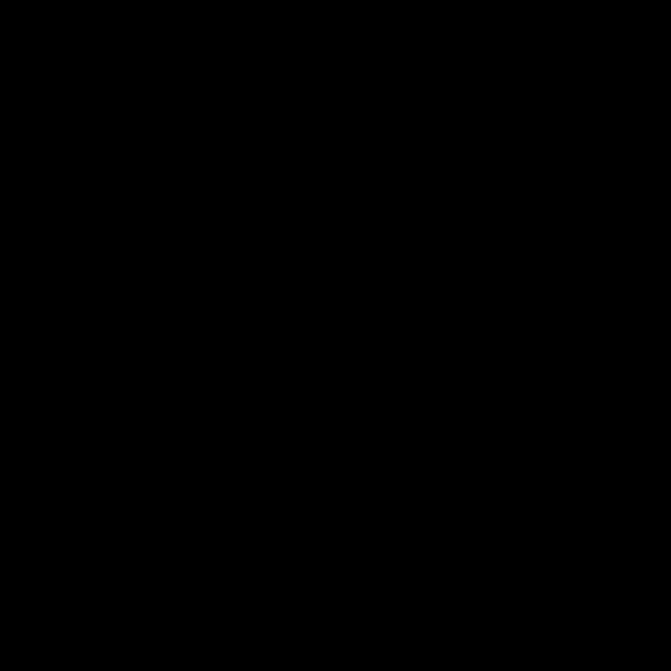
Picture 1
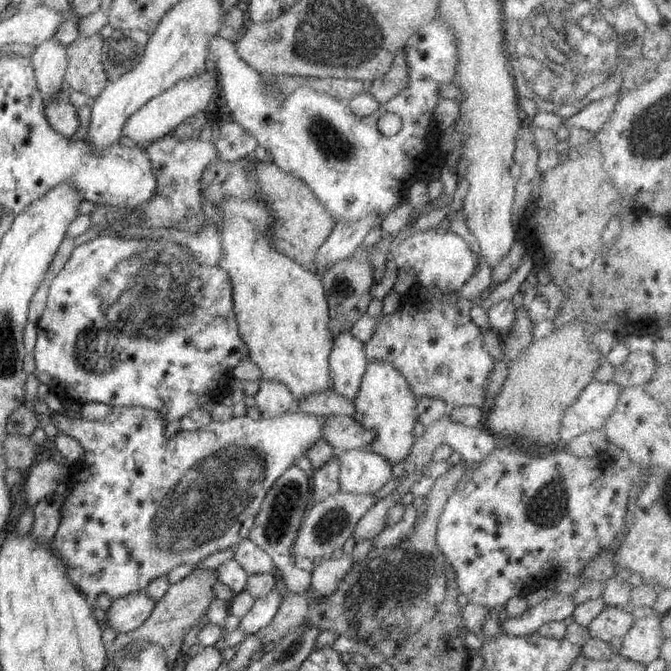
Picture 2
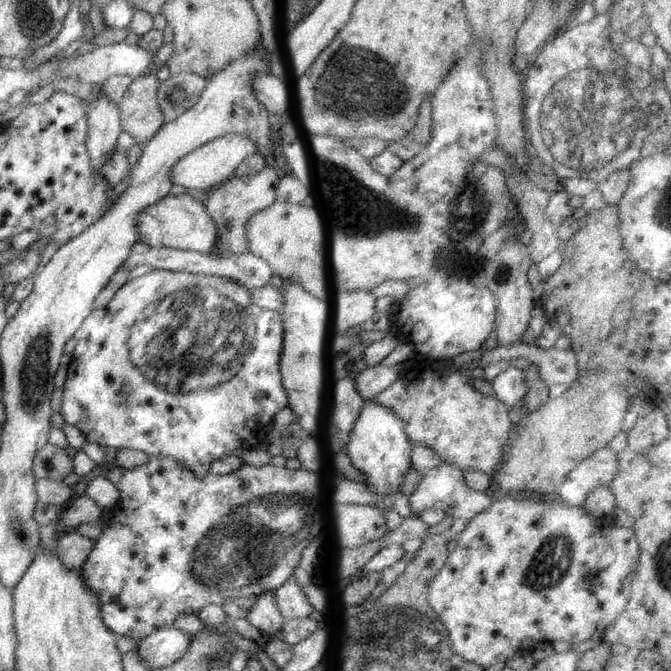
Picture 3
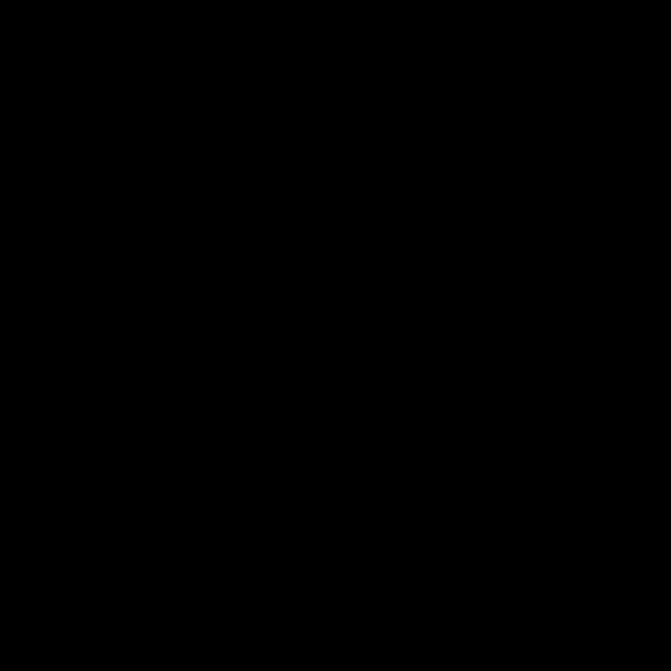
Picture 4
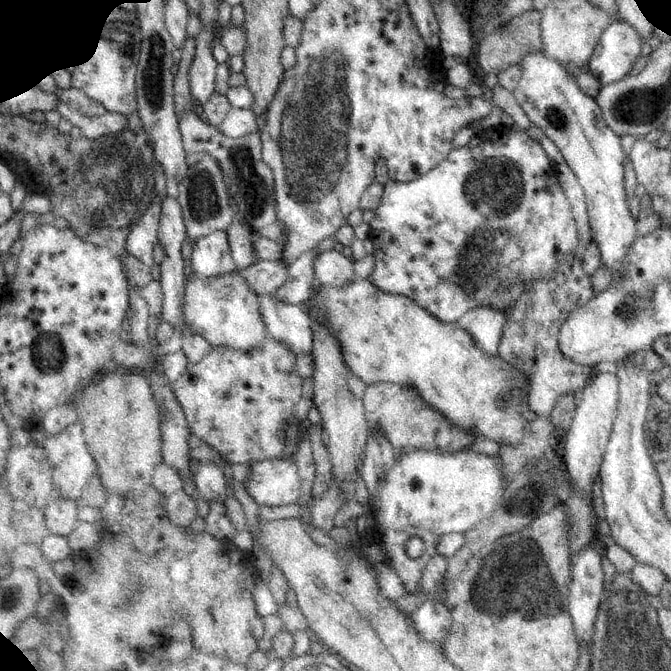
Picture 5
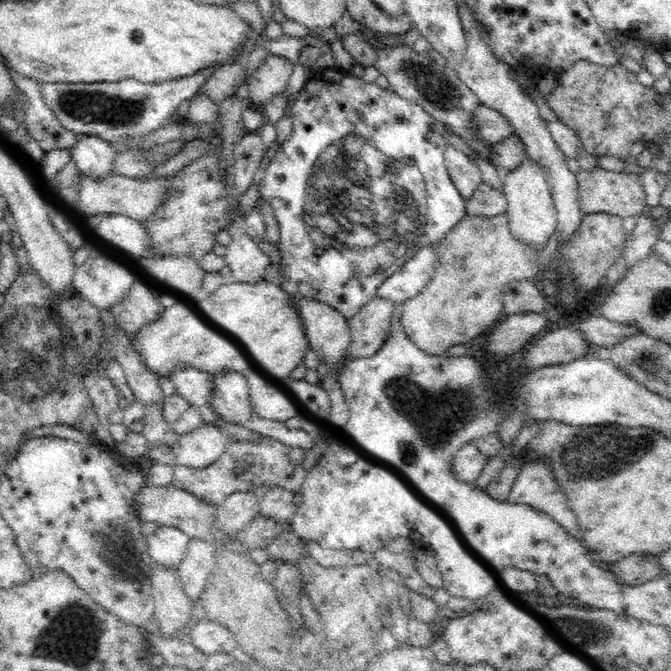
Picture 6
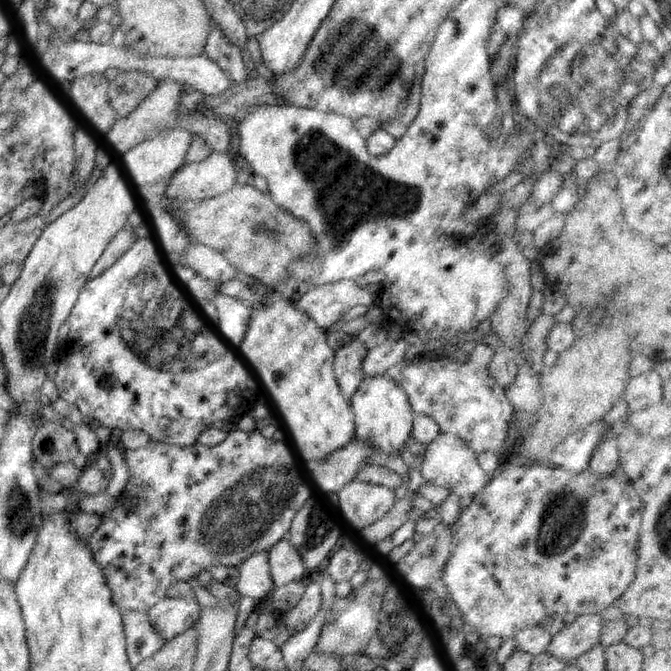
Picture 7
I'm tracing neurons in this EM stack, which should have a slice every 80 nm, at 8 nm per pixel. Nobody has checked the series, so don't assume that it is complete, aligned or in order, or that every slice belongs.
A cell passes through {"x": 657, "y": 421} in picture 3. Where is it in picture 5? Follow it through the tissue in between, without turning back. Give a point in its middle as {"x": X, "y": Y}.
{"x": 61, "y": 516}

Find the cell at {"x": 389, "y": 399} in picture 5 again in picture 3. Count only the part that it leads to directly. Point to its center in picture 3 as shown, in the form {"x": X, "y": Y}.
{"x": 298, "y": 243}

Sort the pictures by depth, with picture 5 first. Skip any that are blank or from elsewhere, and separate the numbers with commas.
5, 2, 3, 7, 6

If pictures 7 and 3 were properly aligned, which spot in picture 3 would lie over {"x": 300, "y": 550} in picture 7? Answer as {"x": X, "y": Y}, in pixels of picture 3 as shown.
{"x": 310, "y": 581}

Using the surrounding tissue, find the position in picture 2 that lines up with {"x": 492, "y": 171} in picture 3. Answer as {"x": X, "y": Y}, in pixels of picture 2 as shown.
{"x": 468, "y": 109}

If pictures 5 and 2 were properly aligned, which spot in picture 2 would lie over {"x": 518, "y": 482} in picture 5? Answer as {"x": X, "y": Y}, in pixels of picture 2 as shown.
{"x": 268, "y": 108}

